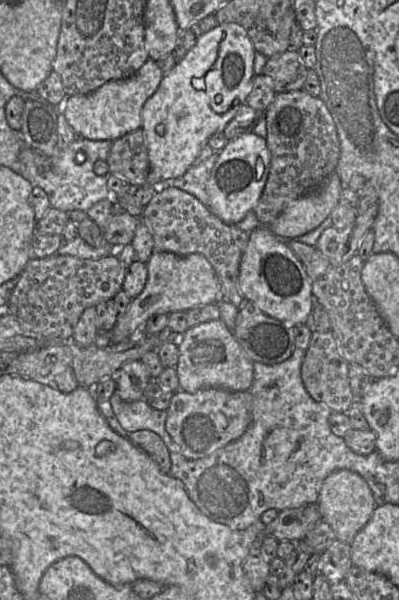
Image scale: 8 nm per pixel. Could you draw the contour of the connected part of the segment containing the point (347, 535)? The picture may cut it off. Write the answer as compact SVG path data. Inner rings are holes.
M348 469L336 470L323 481L317 505L322 520L332 528L336 539L347 544L353 542L377 507L367 481L360 474Z

